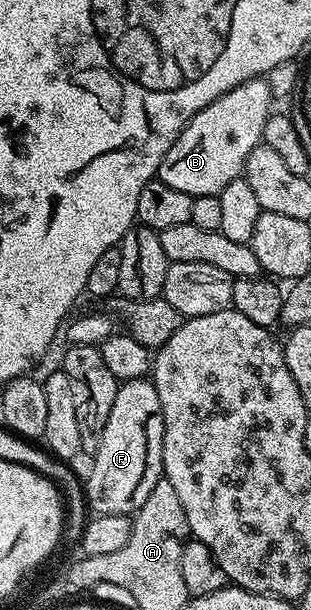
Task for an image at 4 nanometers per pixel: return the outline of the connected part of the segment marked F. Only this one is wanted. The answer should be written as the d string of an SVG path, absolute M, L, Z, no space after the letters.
M148 377L136 378L130 382L122 382L115 392L115 404L111 404L111 416L107 416L107 428L103 428L103 436L99 440L99 448L91 456L93 467L89 470L89 479L84 479L85 500L88 509L94 515L124 514L132 516L151 496L151 488L162 478L163 471L163 408L159 404L159 392L155 392L152 381Z

